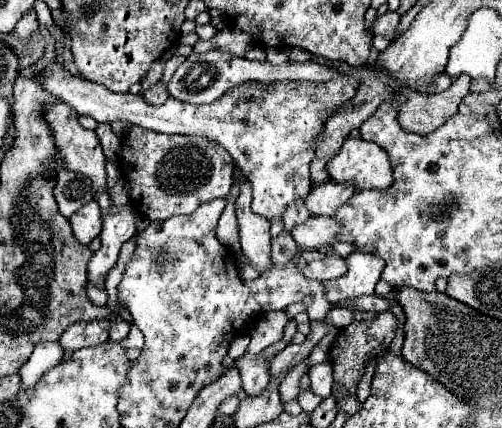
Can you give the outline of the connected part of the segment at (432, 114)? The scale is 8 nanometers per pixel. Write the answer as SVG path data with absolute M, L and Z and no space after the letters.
M458 76L452 86L440 94L420 94L420 92L410 92L410 90L402 90L402 102L400 102L400 114L398 120L402 124L402 128L406 132L414 132L414 134L430 134L436 128L440 128L450 116L454 116L458 112L458 104L462 102L462 98L470 92L470 78L466 76Z

